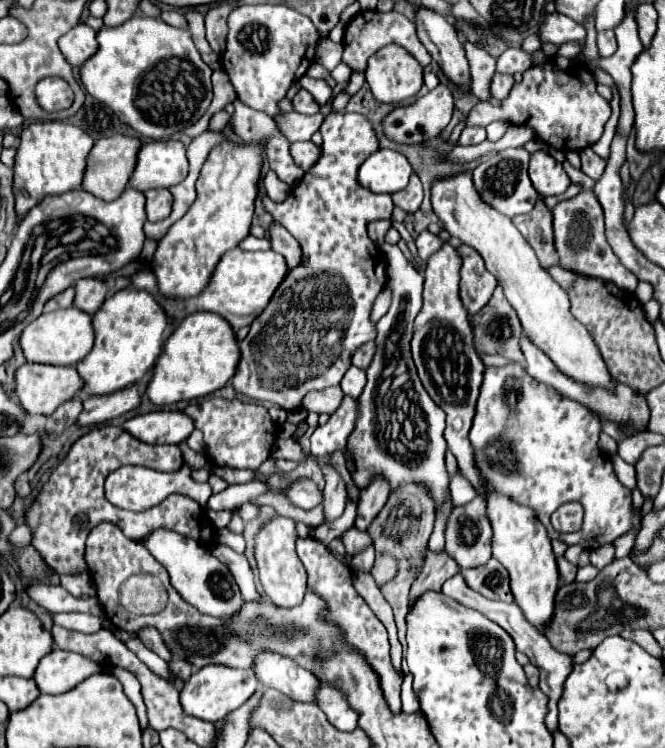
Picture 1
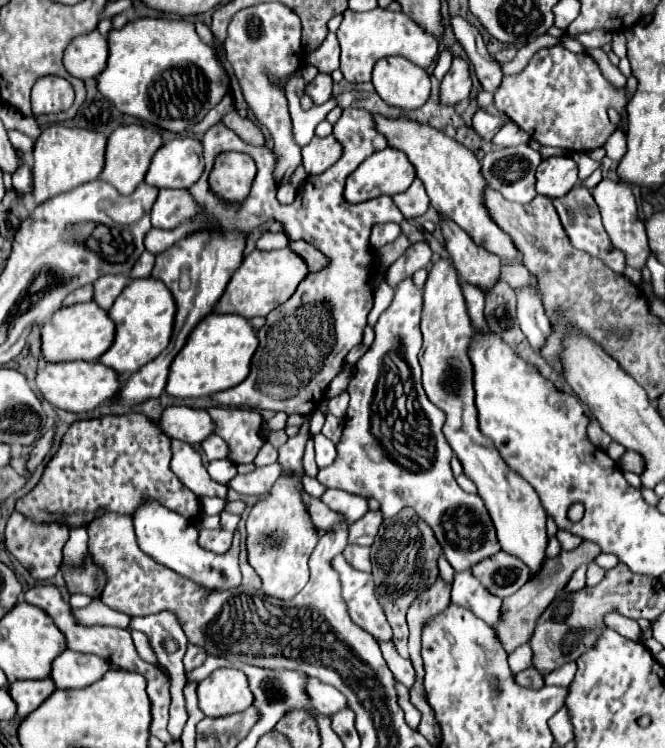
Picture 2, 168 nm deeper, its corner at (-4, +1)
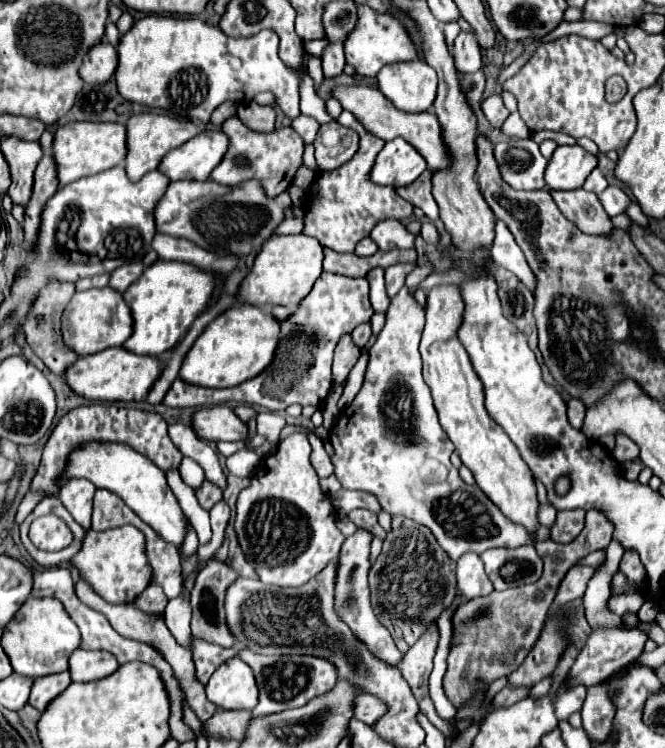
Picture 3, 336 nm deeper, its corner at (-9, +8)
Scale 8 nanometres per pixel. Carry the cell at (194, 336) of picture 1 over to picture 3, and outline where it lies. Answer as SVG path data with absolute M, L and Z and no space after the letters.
M235 305L215 317L187 351L179 377L199 387L235 387L259 375L273 359L279 339L279 321L253 305Z

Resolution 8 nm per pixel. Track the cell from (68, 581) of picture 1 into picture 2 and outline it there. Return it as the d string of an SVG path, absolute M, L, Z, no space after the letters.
M78 526L70 530L70 540L64 546L64 558L66 564L70 566L78 566L84 556L88 552L88 534L86 534L86 526Z

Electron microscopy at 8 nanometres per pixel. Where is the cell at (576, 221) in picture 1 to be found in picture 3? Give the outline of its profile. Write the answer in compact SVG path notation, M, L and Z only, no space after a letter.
M585 189L553 191L551 193L561 213L575 223L587 235L609 235L615 229L611 217L603 211L603 205L595 193Z

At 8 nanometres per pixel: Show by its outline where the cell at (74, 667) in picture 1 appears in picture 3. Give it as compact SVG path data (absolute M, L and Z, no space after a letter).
M75 649L69 657L71 681L77 681L77 683L103 679L105 675L111 675L117 667L119 667L119 663L109 651Z

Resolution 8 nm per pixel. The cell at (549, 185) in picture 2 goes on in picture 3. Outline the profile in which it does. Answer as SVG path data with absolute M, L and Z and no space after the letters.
M579 145L557 147L545 167L545 187L549 191L579 189L595 165L597 157Z

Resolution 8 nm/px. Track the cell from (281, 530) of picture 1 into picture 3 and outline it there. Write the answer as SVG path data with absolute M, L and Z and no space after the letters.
M305 433L289 435L279 443L275 453L271 453L259 463L259 469L253 475L251 485L243 489L237 499L235 529L241 549L247 561L255 567L259 579L267 585L277 585L277 587L305 585L313 575L317 575L325 567L325 563L329 563L329 559L335 559L339 555L339 549L345 541L345 537L335 527L333 503L319 487L319 477L313 465L309 463L309 453L311 447Z

